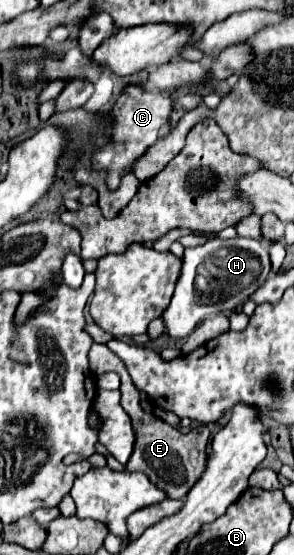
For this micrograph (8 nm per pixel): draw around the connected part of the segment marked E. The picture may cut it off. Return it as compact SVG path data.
M94 344L88 358L90 358L92 370L112 370L122 378L122 384L120 384L122 400L120 400L120 404L126 410L126 414L132 418L132 430L136 434L134 452L132 452L132 456L126 464L126 470L144 472L148 476L148 480L152 480L152 484L156 484L160 490L164 490L166 496L170 496L170 498L184 498L190 492L190 488L196 484L196 480L202 478L202 472L206 470L206 462L208 462L206 446L208 446L208 440L210 440L208 426L200 424L200 426L192 428L188 434L184 434L184 432L172 428L170 424L166 424L164 420L156 418L154 414L148 414L140 406L140 392L132 384L128 370L124 368L120 358L108 346Z

